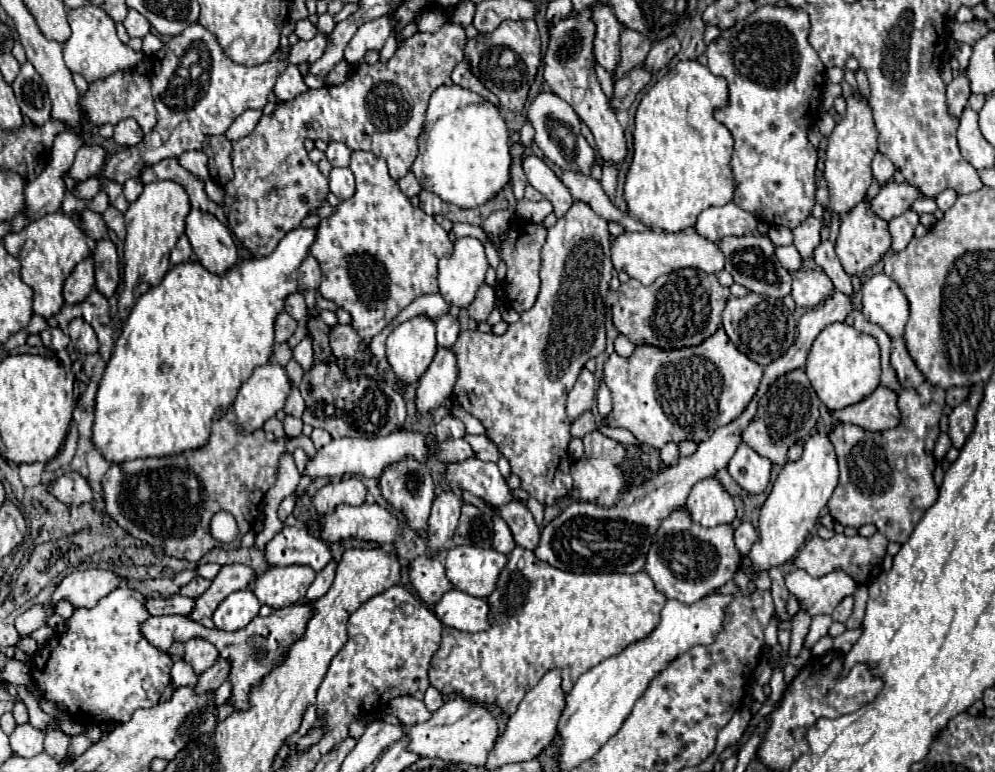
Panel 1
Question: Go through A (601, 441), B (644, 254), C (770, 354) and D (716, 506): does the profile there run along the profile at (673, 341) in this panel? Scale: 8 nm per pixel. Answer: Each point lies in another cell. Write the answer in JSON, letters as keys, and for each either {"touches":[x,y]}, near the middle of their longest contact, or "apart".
{"A":"apart","B":{"touches":[671,272]},"C":{"touches":[723,310]},"D":"apart"}

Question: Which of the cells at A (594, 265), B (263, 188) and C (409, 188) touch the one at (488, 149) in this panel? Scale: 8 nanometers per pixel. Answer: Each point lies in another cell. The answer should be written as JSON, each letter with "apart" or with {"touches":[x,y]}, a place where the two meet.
{"A":"apart","B":{"touches":[423,122]},"C":{"touches":[416,179]}}

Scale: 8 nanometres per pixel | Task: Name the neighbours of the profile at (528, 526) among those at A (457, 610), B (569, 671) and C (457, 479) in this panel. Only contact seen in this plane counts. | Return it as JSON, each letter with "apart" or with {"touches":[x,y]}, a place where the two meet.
{"A":"apart","B":{"touches":[524,547]},"C":{"touches":[501,504]}}

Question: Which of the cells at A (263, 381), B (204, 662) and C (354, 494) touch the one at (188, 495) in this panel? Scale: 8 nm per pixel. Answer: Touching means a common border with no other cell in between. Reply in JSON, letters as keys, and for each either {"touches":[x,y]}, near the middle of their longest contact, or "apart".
{"A":{"touches":[237,428]},"B":"apart","C":"apart"}

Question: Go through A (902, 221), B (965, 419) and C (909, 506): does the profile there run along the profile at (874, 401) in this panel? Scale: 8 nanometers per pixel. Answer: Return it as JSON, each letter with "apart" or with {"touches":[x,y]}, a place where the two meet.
{"A":"apart","B":"apart","C":{"touches":[877,430]}}

